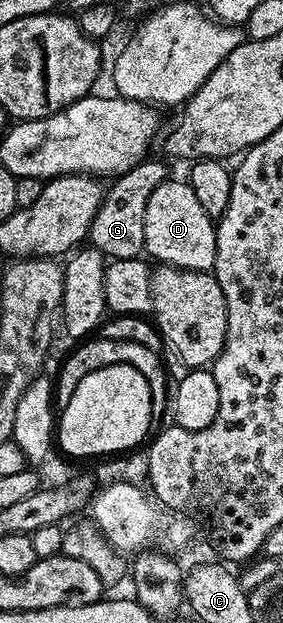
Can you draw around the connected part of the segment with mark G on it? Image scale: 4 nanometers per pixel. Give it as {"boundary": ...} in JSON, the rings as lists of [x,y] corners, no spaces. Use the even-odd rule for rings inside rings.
{"boundary":[[[145,158],[130,170],[119,173],[107,185],[104,201],[98,206],[98,214],[94,214],[94,222],[88,231],[91,247],[99,249],[106,258],[135,260],[144,252],[146,202],[150,202],[150,194],[154,194],[154,190],[158,190],[162,181],[170,176],[162,161],[152,159]]]}

